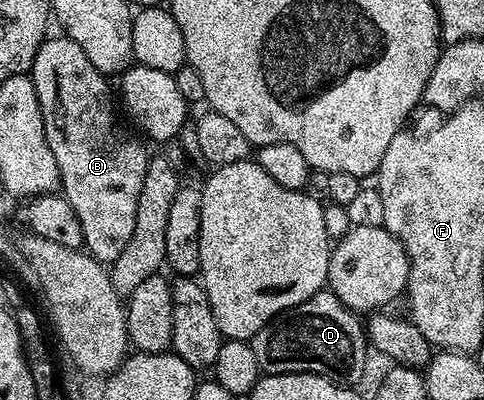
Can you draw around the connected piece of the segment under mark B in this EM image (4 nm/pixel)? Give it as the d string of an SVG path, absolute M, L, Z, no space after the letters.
M64 35L46 36L45 42L33 60L31 70L35 95L43 111L43 127L51 155L59 167L60 192L71 203L79 223L83 226L84 250L99 262L112 263L119 259L123 247L127 247L135 231L135 211L139 208L139 191L143 188L143 175L147 175L150 154L141 146L140 136L132 137L121 126L117 113L113 110L113 97L109 94L106 74L98 71L87 59L83 47Z

